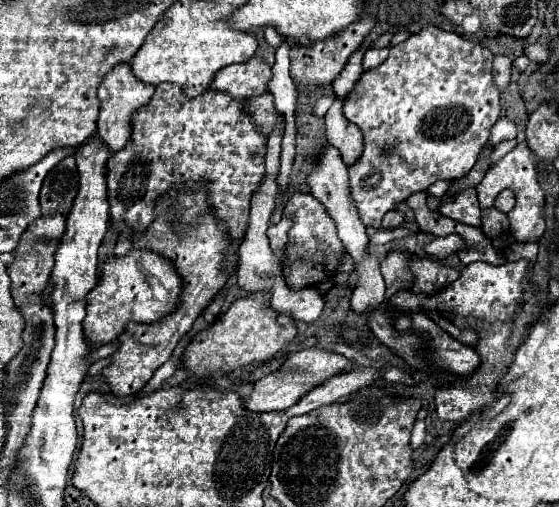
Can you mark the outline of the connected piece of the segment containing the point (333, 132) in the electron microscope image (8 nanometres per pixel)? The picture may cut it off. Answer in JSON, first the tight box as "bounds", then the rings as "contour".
{"bounds":[324,100,362,166],"contour":[[[336,100],[324,116],[326,120],[326,138],[340,150],[340,156],[346,166],[352,166],[362,154],[362,132],[358,126],[350,124],[342,114],[342,100]]]}

